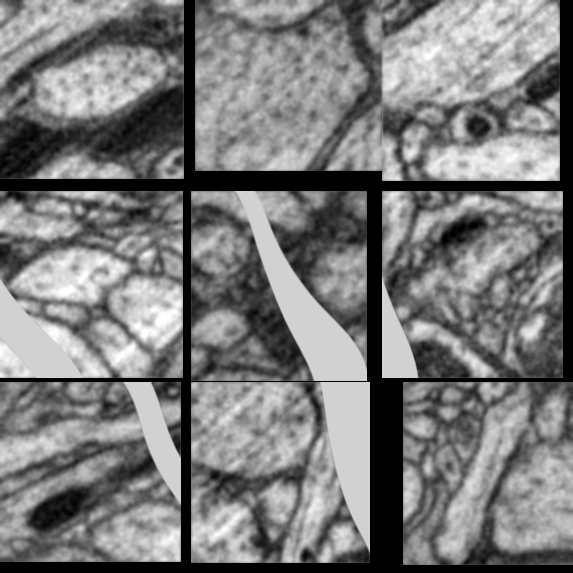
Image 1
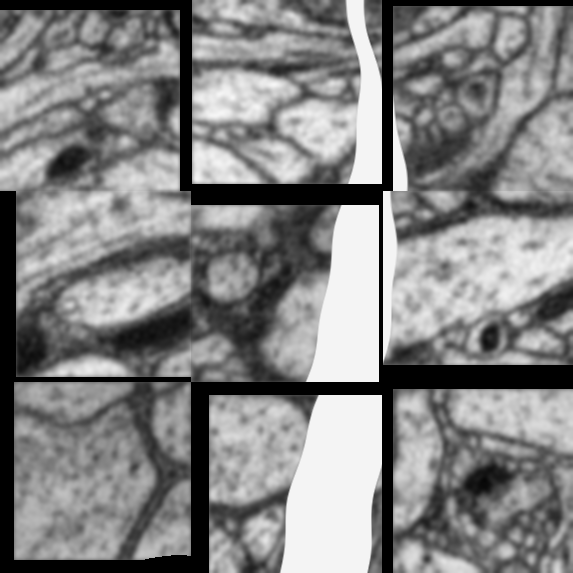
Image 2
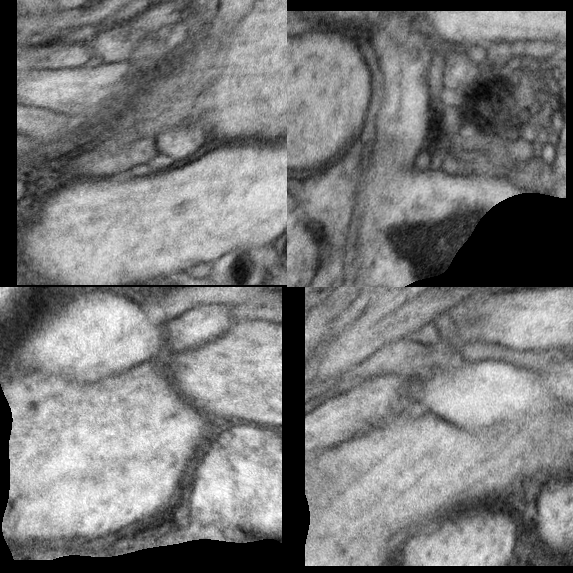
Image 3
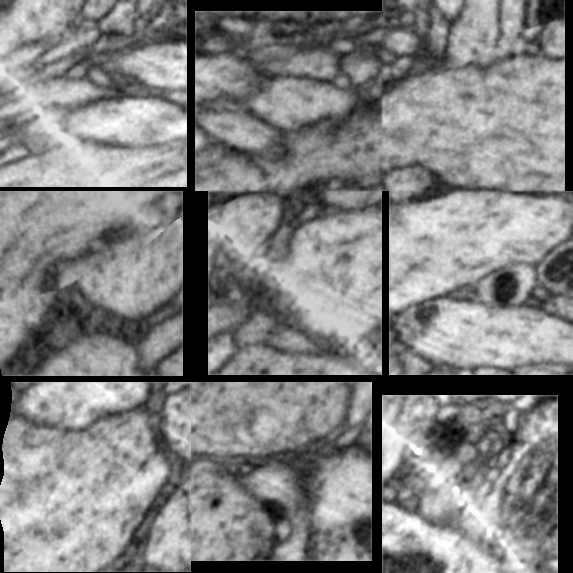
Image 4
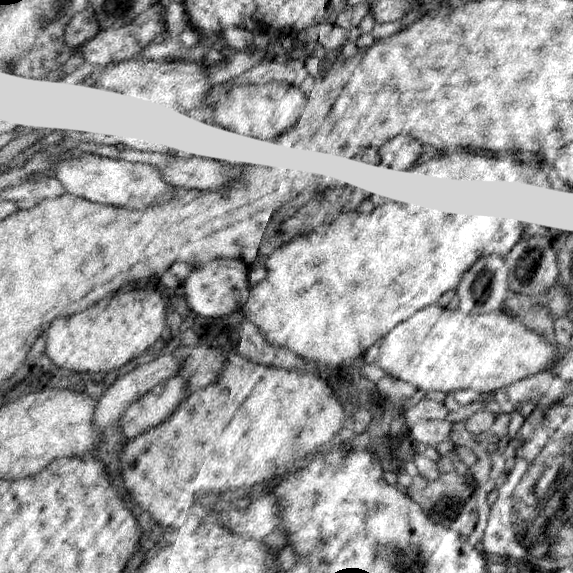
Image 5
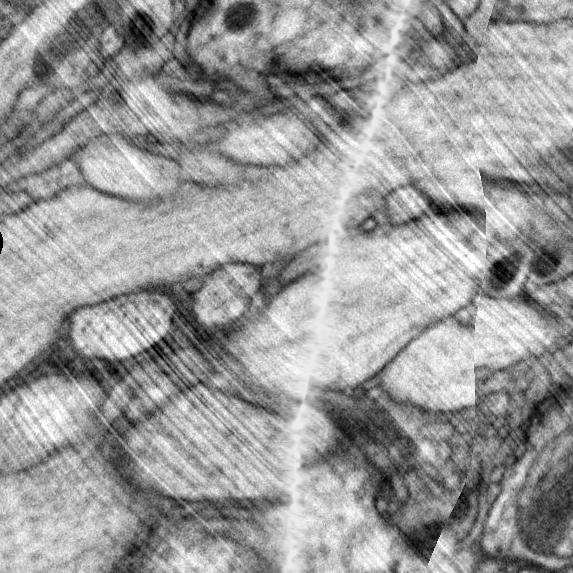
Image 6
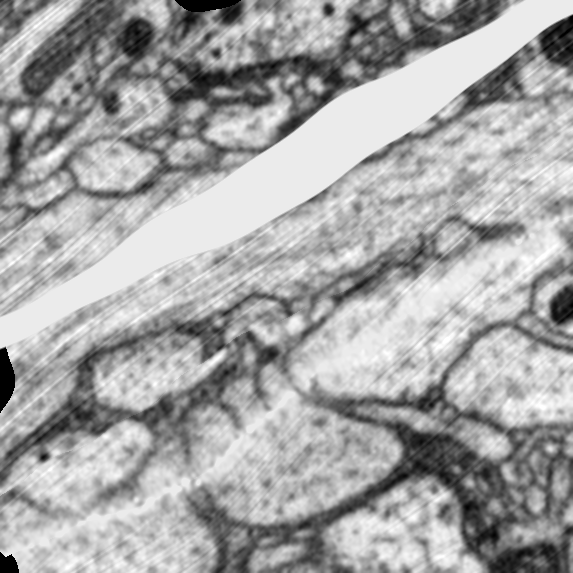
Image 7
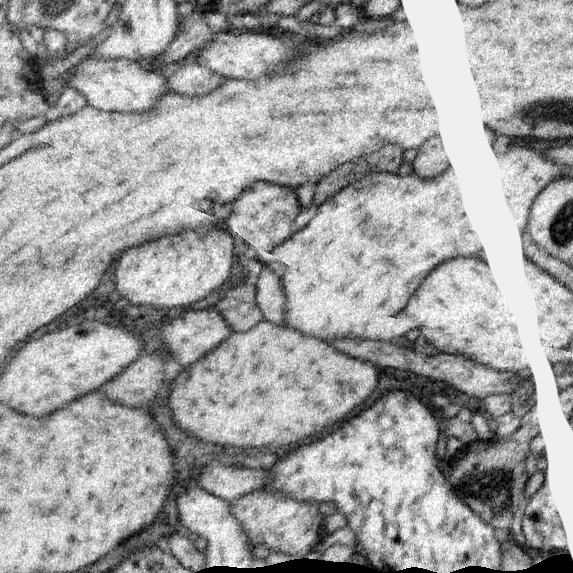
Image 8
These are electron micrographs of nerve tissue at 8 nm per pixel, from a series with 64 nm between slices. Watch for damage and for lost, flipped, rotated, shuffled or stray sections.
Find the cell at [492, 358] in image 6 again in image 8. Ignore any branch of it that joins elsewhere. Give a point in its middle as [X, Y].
[474, 309]

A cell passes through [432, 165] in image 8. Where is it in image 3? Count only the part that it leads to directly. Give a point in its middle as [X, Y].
[183, 142]

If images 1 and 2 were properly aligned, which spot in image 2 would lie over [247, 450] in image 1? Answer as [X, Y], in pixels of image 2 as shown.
[242, 480]

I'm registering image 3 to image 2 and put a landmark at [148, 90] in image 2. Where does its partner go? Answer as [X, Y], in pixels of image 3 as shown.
[493, 302]

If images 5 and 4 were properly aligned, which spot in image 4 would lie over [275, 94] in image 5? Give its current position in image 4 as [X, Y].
[291, 84]

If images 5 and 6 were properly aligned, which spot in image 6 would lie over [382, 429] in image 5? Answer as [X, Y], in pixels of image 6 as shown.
[380, 454]

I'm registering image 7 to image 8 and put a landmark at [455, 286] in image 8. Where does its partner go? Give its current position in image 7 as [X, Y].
[487, 350]

